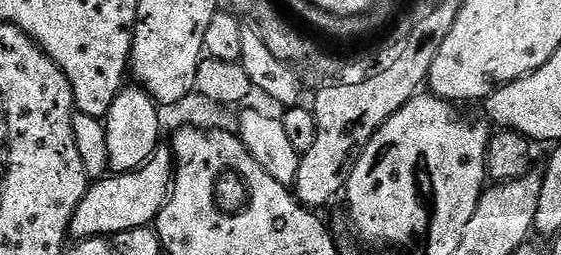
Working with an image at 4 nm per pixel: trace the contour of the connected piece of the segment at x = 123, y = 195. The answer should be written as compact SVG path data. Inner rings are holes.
M159 147L150 157L147 165L142 165L131 173L116 173L95 180L87 188L80 207L70 220L70 237L74 239L110 239L120 231L132 231L132 227L144 227L157 222L158 212L170 199L170 190L174 187L174 155L169 148Z

